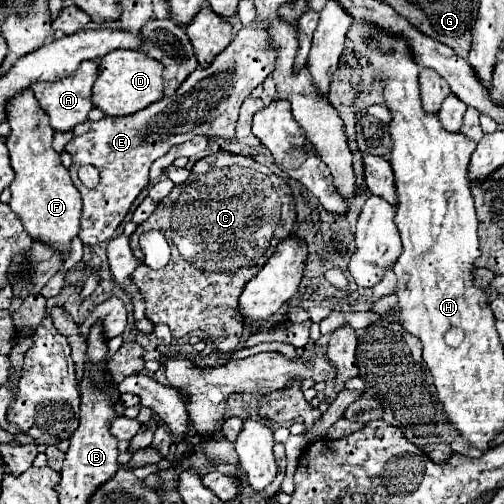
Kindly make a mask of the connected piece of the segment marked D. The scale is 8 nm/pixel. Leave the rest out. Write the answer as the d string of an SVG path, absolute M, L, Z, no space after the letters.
M105 56L99 62L99 78L93 86L93 104L107 116L127 116L163 98L163 70L151 56Z

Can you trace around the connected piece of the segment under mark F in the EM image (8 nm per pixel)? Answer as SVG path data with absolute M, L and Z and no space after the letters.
M27 90L9 102L7 122L11 124L7 148L11 154L11 168L15 170L15 180L9 186L13 192L9 206L33 240L51 246L63 260L67 260L71 254L71 240L81 228L83 200L71 182L69 170L61 166L59 154L51 148L53 128L49 126L49 116L43 112L33 92Z

